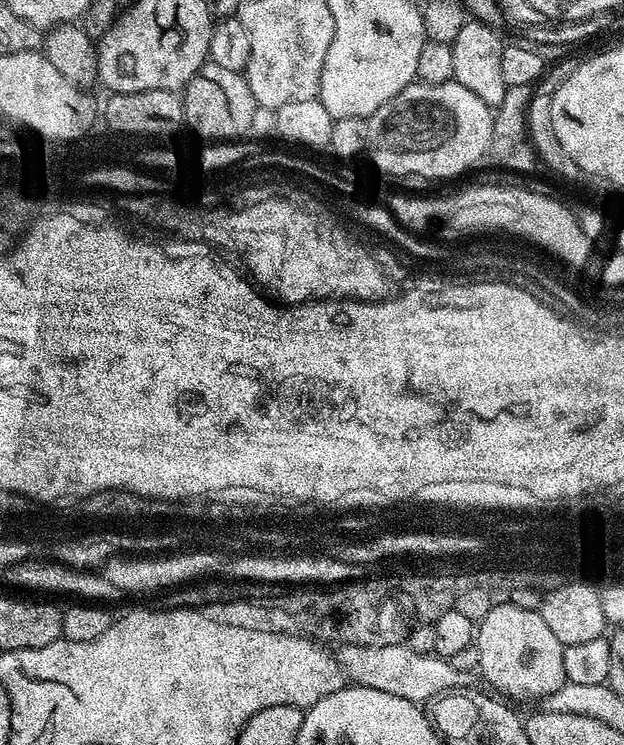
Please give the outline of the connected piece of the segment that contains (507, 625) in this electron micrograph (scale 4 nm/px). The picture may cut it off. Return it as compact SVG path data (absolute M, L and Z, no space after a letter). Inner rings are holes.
M511 602L497 603L490 610L490 614L486 614L486 618L479 621L474 643L480 655L479 675L484 675L497 688L497 693L505 692L500 693L505 697L540 702L566 683L562 670L564 645L558 642L558 638L554 638L554 633L546 627L546 622L542 622L539 611L522 610L522 606L514 606Z

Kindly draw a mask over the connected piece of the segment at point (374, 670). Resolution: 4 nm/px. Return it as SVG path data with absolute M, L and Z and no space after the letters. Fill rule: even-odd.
M407 643L390 646L340 644L338 650L340 664L353 685L382 690L394 694L394 698L406 698L412 704L423 705L461 687L462 673L454 670L451 659L430 652L418 654L418 650L410 650Z

